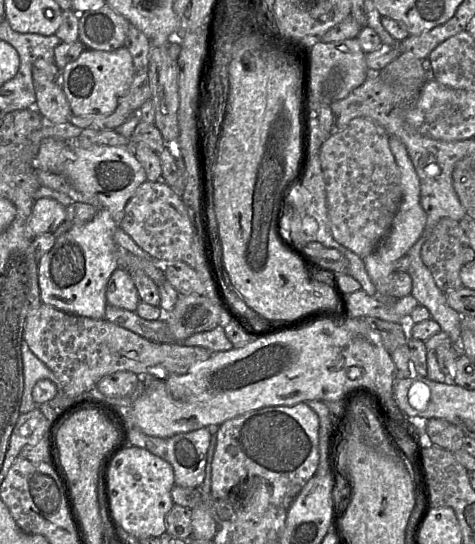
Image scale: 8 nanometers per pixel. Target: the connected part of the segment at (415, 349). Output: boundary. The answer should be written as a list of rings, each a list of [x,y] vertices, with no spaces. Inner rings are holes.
[[[409,337],[407,342],[391,353],[400,377],[427,376],[427,348],[425,341]]]

